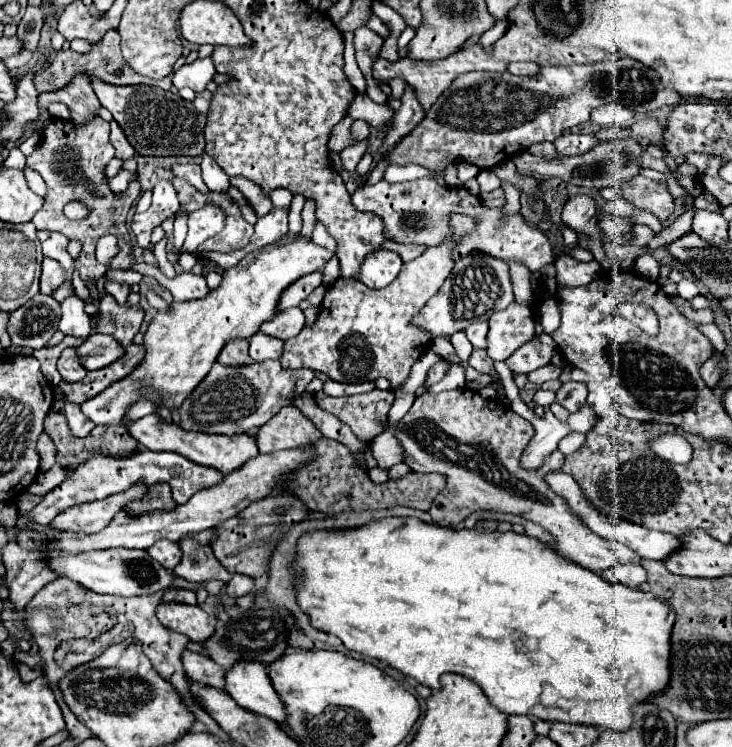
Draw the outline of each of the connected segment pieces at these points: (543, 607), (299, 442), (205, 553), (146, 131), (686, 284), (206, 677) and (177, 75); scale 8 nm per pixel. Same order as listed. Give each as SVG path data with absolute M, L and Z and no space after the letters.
M389 517L389 519L381 519L381 521L373 521L365 527L359 527L359 529L349 529L349 531L315 531L311 535L305 535L299 539L299 553L297 553L297 561L295 561L295 571L301 571L297 575L299 583L297 583L297 601L301 605L301 609L311 617L311 623L313 627L325 631L325 633L331 633L331 635L337 635L343 645L349 649L349 651L357 651L357 653L363 653L365 657L371 657L371 659L381 659L381 661L387 661L391 667L395 667L397 671L401 671L403 675L407 677L413 677L417 679L421 685L427 685L431 689L439 689L441 683L439 683L439 677L443 673L459 673L459 675L465 675L469 679L473 679L475 683L479 683L479 687L485 691L487 699L505 715L529 715L529 717L535 717L535 719L543 719L543 721L561 721L561 723L581 723L581 725L591 725L591 727L603 727L603 729L613 729L613 731L627 731L633 723L633 707L637 703L643 703L643 701L649 701L653 695L657 695L657 691L665 691L665 683L669 683L669 639L671 639L671 629L673 629L673 609L663 603L661 599L657 599L653 593L643 593L639 589L631 589L631 587L625 587L625 585L619 585L619 583L609 583L607 579L603 579L601 575L595 575L593 571L589 569L583 569L581 565L561 557L553 547L541 543L539 539L533 539L533 537L527 537L527 535L517 535L513 531L509 533L499 533L499 531L487 531L487 533L479 533L475 529L463 529L463 531L453 531L449 527L437 527L437 525L427 525L419 519L413 519L413 517Z
M287 405L259 429L257 445L259 453L273 453L281 449L309 447L321 437L323 433L309 417L305 417L297 407Z
M185 537L179 541L183 549L181 563L173 569L177 577L183 577L191 583L205 583L211 579L221 579L223 583L229 583L231 573L221 567L221 563L215 559L211 547L199 545L191 537Z
M93 79L93 91L99 103L111 111L113 119L123 129L131 147L145 157L163 157L163 155L191 155L201 157L205 149L203 129L207 117L197 113L193 103L181 99L173 91L163 91L159 87L137 85L137 87L115 87Z
M681 279L681 281L677 283L677 289L679 289L679 295L681 295L683 299L693 299L695 295L699 295L697 285L695 285L693 281L689 281L689 279Z
M183 651L183 665L185 665L185 671L187 671L189 679L193 679L195 683L211 685L215 689L223 689L225 691L227 669L219 667L215 661L211 661L203 653Z
M211 57L197 59L189 65L183 65L179 71L173 73L173 85L177 89L191 87L193 91L201 93L201 91L205 91L207 83L213 79L213 75L215 75L215 67L213 67Z

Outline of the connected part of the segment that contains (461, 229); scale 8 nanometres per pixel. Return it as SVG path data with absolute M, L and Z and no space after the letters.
M451 215L451 229L453 229L453 235L461 237L465 235L467 231L471 231L475 227L475 221L465 217L465 215Z

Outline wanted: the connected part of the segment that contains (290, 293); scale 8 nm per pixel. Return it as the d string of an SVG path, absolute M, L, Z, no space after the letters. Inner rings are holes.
M315 271L311 275L305 275L301 279L297 279L295 283L291 283L287 289L285 289L285 295L281 295L281 307L277 307L277 313L279 311L285 311L289 307L299 307L299 303L303 299L309 297L309 293L321 285L321 277L323 273L321 271Z

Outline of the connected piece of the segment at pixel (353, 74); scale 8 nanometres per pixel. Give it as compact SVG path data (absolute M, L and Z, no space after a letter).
M353 32L343 33L344 39L344 67L343 71L347 79L353 83L356 92L364 93L366 89L366 80L357 63L355 63L355 51L353 51Z

